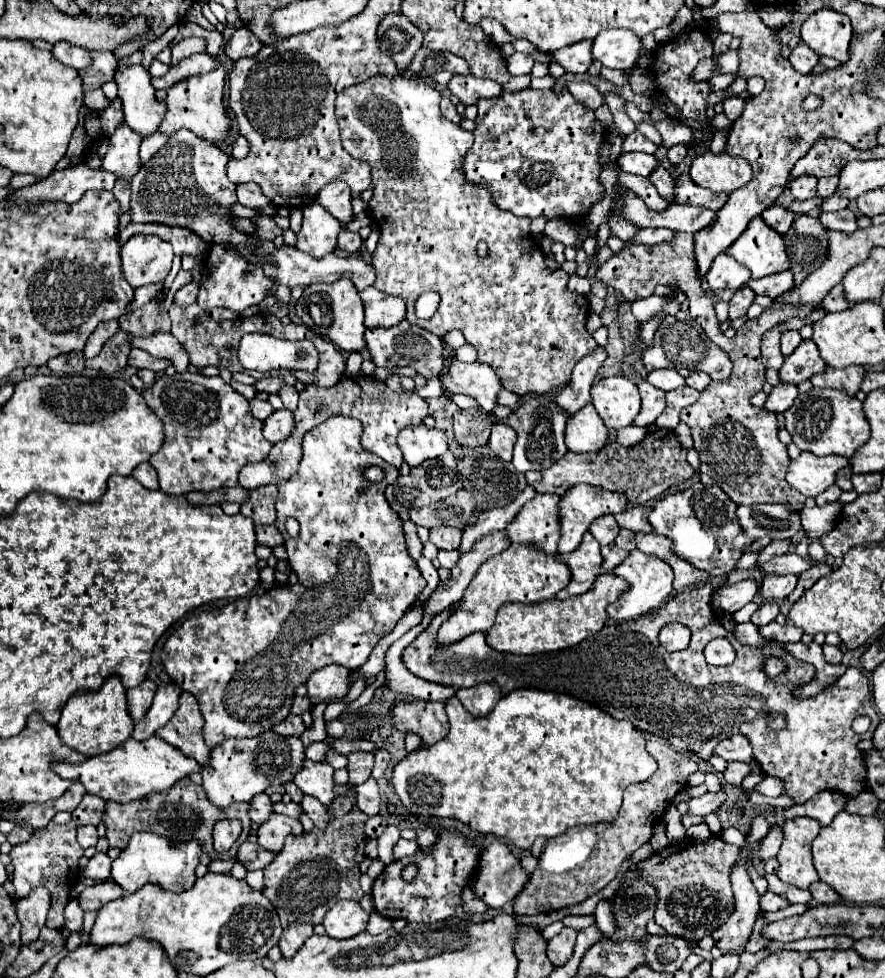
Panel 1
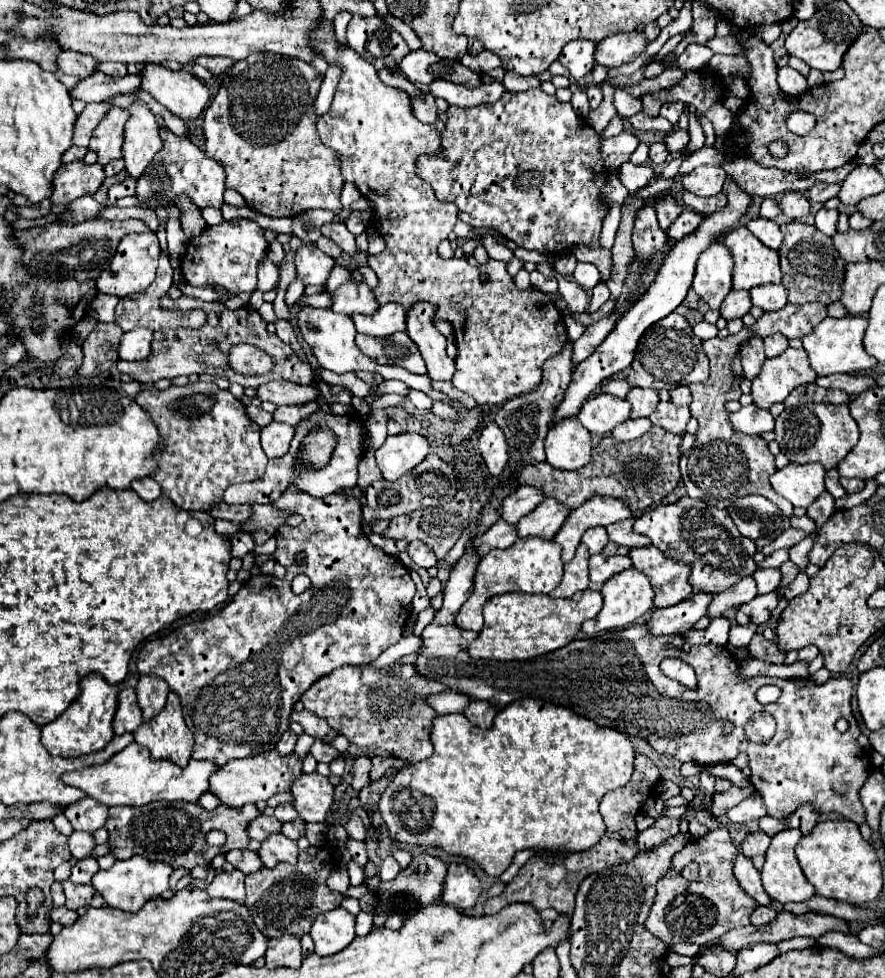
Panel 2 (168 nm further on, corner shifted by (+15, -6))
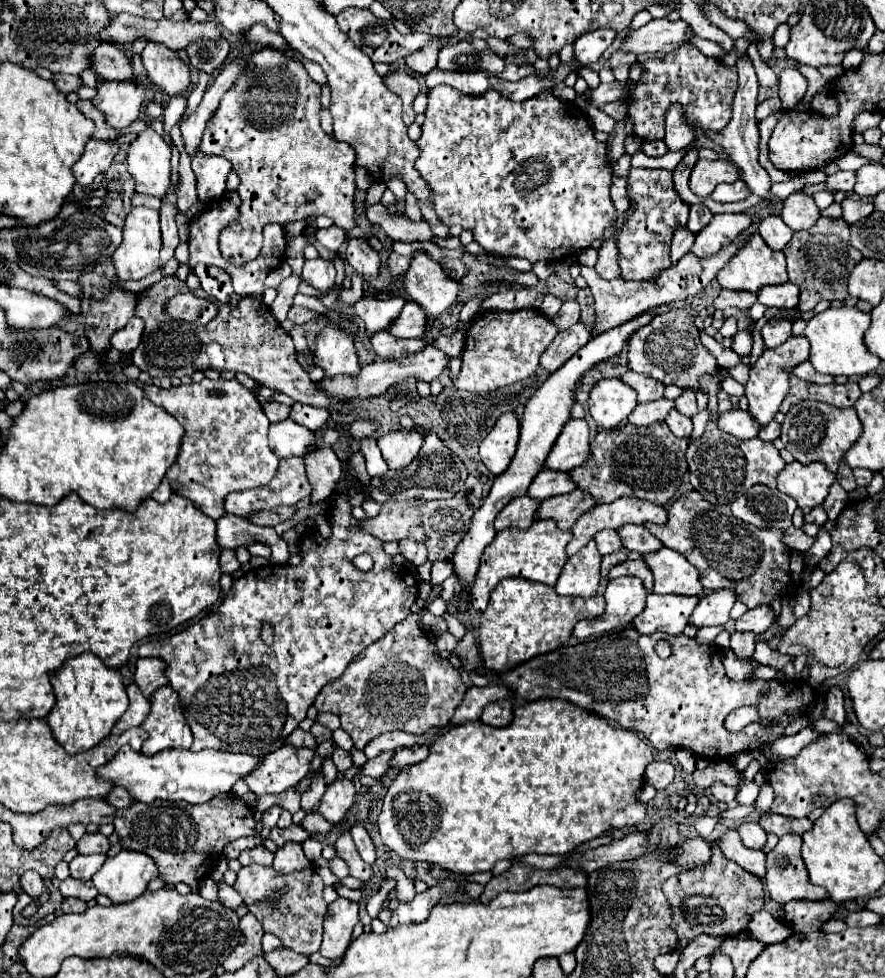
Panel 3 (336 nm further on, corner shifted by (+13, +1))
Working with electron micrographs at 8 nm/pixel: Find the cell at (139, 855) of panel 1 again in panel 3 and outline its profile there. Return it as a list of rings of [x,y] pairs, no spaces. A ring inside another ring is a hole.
[[[121,850],[115,858],[107,858],[91,880],[99,894],[111,898],[113,904],[121,904],[137,900],[157,876],[159,870],[147,854]]]

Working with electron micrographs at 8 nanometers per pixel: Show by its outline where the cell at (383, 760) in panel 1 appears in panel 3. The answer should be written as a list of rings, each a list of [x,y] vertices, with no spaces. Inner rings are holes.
[[[415,744],[411,748],[397,748],[393,752],[393,758],[391,758],[391,768],[397,768],[397,770],[403,770],[411,764],[417,764],[421,760],[425,760],[429,754],[429,746],[427,744]]]

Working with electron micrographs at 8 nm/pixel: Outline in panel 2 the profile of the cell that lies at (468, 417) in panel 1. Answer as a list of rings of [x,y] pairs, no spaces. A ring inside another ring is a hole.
[[[435,401],[433,403],[433,409],[431,409],[435,415],[443,417],[443,419],[451,419],[451,421],[457,421],[457,409],[447,405],[447,403],[441,403],[441,401]]]

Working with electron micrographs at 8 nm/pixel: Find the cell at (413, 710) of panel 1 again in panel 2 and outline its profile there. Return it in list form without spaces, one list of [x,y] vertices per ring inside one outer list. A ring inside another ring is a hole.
[[[345,665],[333,671],[333,675],[321,677],[303,697],[307,711],[327,719],[329,727],[345,735],[357,747],[379,747],[387,753],[407,759],[411,763],[423,761],[433,755],[433,743],[429,741],[435,709],[425,703],[429,695],[443,693],[449,687],[441,681],[425,679],[417,675],[415,665],[393,665],[383,669]]]

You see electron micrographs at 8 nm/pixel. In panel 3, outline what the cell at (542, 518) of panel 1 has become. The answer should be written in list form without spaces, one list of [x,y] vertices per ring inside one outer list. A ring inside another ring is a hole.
[[[573,490],[569,494],[543,500],[535,510],[535,520],[551,518],[551,520],[557,520],[557,528],[569,530],[571,524],[593,506],[595,506],[595,500],[591,498],[591,494],[583,490]]]

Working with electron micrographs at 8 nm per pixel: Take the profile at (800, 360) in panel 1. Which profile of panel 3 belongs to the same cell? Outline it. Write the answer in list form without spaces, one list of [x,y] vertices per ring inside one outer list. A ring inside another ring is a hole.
[[[791,336],[787,344],[781,344],[779,348],[765,348],[763,354],[757,358],[757,362],[751,364],[751,374],[745,384],[745,396],[749,400],[749,412],[751,416],[761,424],[769,424],[773,416],[779,412],[779,406],[783,398],[789,392],[789,378],[791,378],[791,368],[795,364],[801,364],[809,360],[809,344],[805,336]]]

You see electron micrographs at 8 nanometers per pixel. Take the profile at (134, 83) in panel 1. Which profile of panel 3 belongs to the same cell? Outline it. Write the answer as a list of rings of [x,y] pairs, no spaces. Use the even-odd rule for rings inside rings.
[[[143,130],[127,148],[127,170],[135,180],[135,192],[149,196],[163,196],[171,182],[171,148],[155,130]]]

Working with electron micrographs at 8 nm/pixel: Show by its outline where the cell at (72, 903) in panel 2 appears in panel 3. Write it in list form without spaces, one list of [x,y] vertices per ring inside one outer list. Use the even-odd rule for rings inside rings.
[[[75,878],[63,880],[61,886],[59,886],[59,892],[61,892],[65,898],[73,896],[73,898],[79,898],[79,900],[85,900],[85,902],[89,902],[89,900],[93,900],[93,898],[97,896],[97,888],[93,886],[93,882],[75,880]]]

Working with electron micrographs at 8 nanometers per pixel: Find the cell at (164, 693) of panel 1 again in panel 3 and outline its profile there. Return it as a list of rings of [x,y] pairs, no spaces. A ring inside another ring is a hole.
[[[139,658],[137,660],[135,684],[141,688],[143,696],[151,698],[157,688],[169,684],[163,668],[165,668],[165,662],[159,658]]]

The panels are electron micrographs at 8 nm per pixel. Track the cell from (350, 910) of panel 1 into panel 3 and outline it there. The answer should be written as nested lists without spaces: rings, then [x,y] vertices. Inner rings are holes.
[[[345,898],[331,902],[323,922],[323,942],[319,952],[333,962],[339,962],[339,958],[345,954],[351,942],[351,934],[357,922],[359,922],[357,902]]]

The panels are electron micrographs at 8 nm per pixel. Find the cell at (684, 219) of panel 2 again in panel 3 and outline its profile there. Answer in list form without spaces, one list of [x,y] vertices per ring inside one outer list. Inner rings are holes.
[[[693,204],[693,206],[689,208],[687,228],[689,228],[693,234],[697,234],[697,232],[701,232],[701,230],[709,224],[711,218],[713,218],[713,214],[709,212],[707,206],[703,206],[703,204]]]

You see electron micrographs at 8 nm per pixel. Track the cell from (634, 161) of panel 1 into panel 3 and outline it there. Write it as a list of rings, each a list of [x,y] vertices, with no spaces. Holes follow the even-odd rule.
[[[631,168],[629,174],[629,198],[635,212],[627,218],[619,236],[619,266],[625,280],[653,280],[659,270],[671,266],[671,236],[677,224],[687,222],[689,206],[673,190],[669,170],[645,170]]]

